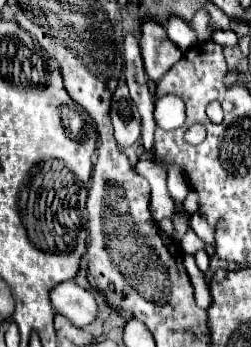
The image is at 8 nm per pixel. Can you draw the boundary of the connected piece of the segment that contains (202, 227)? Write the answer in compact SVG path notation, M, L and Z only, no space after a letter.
M195 212L195 214L193 214L193 218L191 218L191 228L201 236L201 240L205 240L205 242L207 242L207 252L209 252L209 256L213 256L213 254L215 254L213 228L207 224L205 216L201 216L199 212Z

